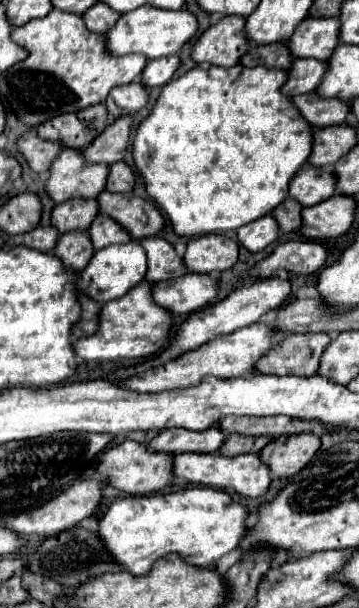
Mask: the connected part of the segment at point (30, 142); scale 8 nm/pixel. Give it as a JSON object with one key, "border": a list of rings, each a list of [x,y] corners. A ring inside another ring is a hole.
{"border":[[[34,131],[34,135],[30,135],[30,137],[26,137],[26,135],[20,137],[20,139],[16,141],[16,145],[18,145],[20,153],[24,155],[28,167],[30,167],[32,171],[36,171],[36,173],[48,171],[50,163],[54,161],[54,157],[56,157],[58,151],[60,151],[60,145],[58,145],[58,143],[40,139],[40,137],[36,135],[36,131]]]}

